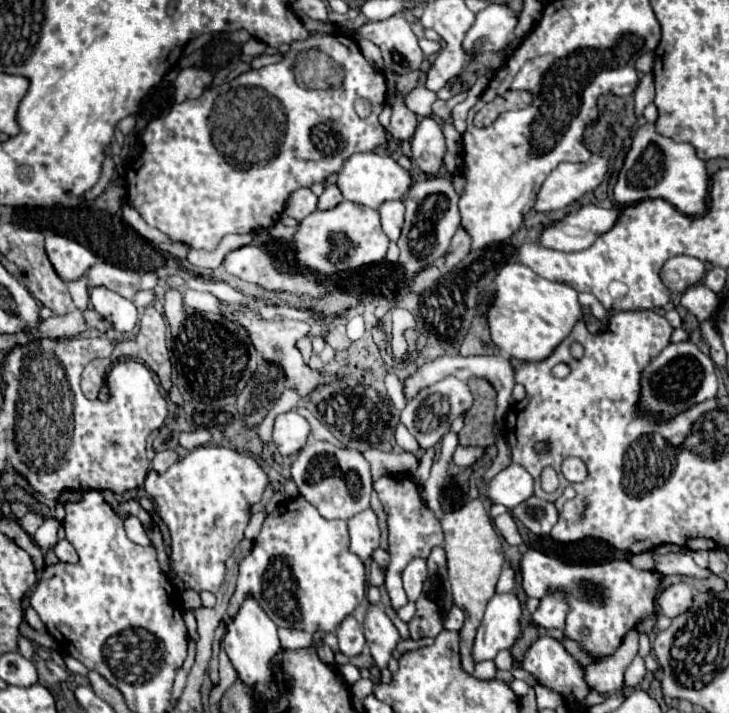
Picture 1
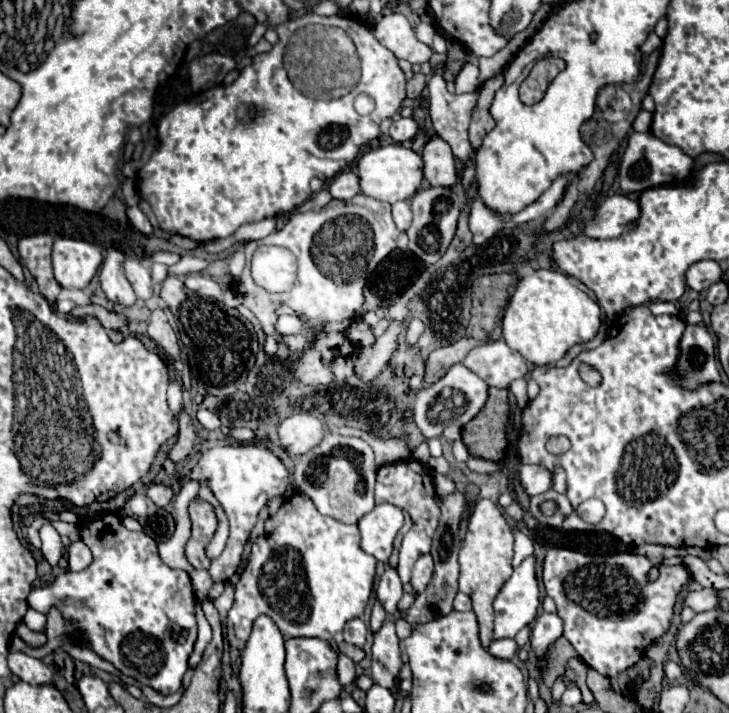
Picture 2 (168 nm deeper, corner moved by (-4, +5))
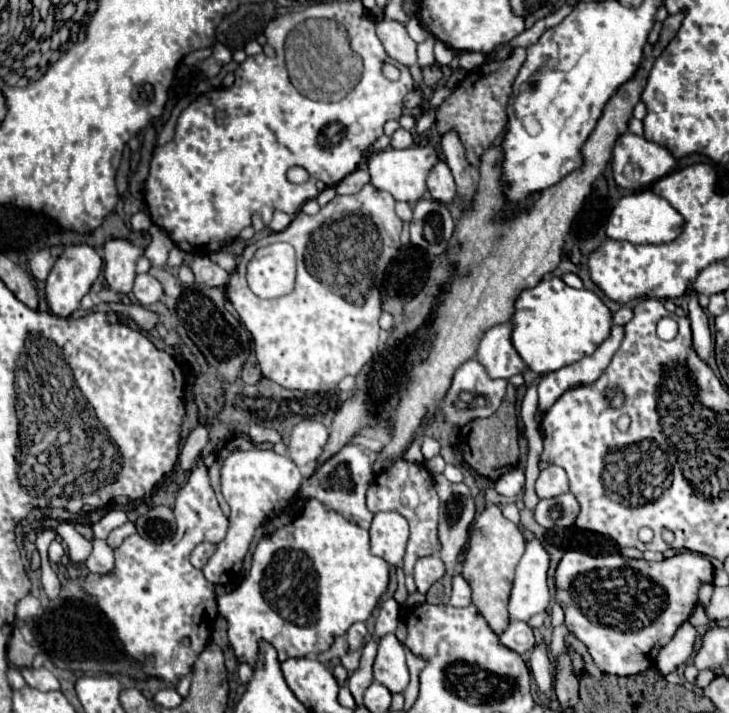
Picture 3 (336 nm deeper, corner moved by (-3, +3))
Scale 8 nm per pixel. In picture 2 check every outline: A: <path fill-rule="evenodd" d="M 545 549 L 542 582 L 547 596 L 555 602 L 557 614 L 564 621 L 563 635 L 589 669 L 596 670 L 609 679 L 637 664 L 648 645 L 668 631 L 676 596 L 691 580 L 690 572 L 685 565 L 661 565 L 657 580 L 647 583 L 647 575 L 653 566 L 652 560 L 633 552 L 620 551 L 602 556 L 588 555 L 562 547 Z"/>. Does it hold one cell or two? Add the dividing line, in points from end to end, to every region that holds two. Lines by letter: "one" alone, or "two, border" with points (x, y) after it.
A: one

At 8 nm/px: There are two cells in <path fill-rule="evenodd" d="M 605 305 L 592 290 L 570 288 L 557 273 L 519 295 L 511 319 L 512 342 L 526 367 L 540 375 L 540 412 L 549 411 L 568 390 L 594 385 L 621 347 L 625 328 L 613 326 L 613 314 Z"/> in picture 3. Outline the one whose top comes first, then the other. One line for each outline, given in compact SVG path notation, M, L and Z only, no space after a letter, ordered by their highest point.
M557 273L546 275L537 286L524 290L515 303L513 347L526 367L540 376L591 357L611 336L613 314L605 305L592 290L570 288Z
M614 325L611 336L602 345L599 345L591 357L587 356L556 372L540 376L538 383L538 409L540 412L549 411L568 390L594 385L594 382L607 368L608 363L611 362L615 351L621 347L624 336L624 326Z

